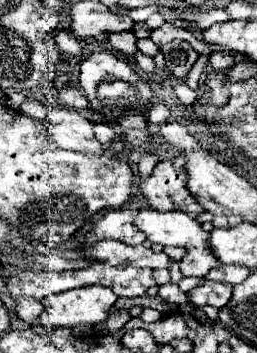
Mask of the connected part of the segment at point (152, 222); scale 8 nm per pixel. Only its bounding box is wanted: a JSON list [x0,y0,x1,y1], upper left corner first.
[136,210,220,277]

